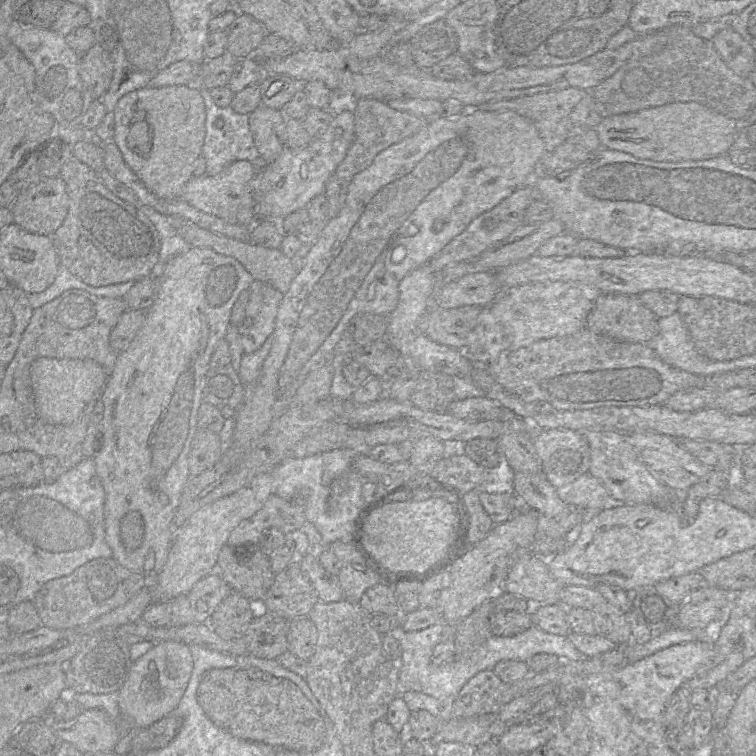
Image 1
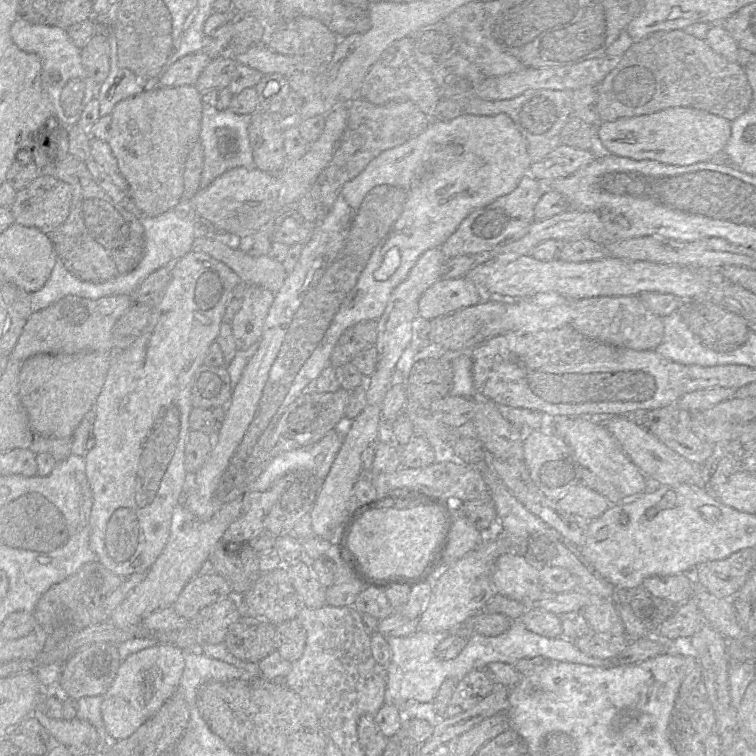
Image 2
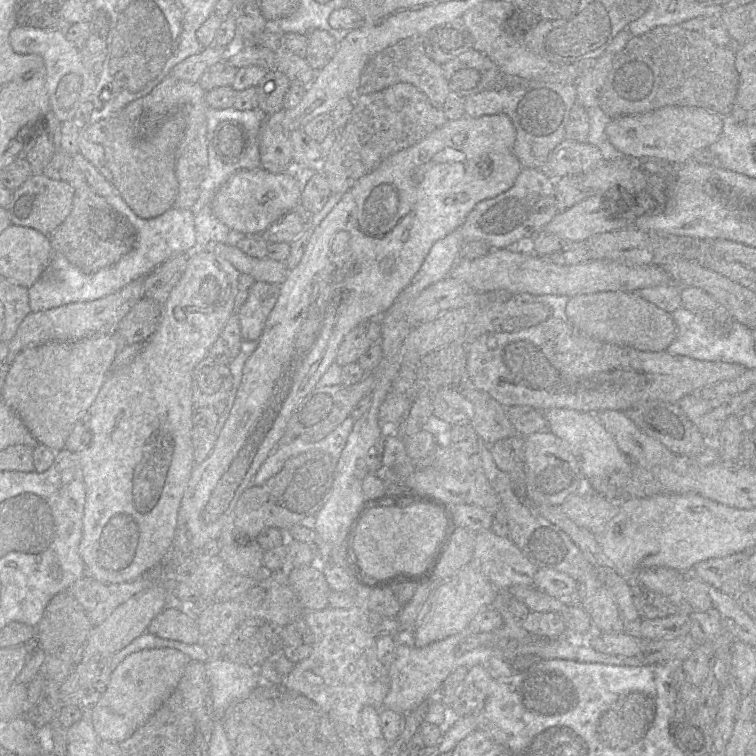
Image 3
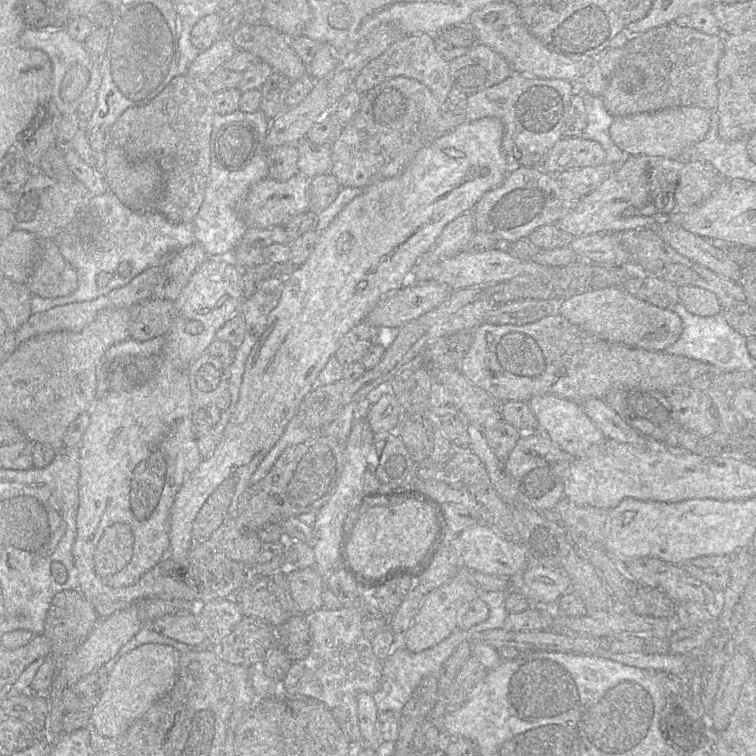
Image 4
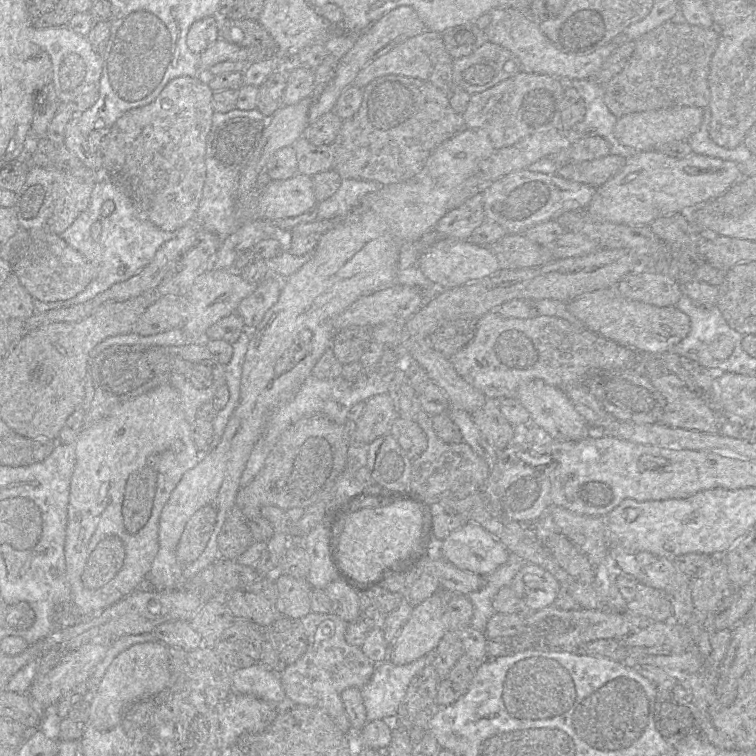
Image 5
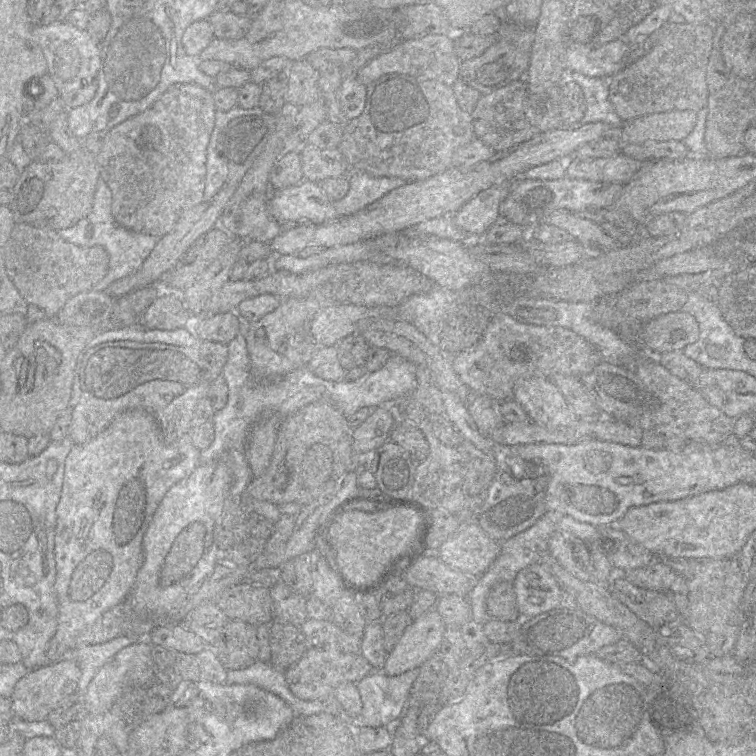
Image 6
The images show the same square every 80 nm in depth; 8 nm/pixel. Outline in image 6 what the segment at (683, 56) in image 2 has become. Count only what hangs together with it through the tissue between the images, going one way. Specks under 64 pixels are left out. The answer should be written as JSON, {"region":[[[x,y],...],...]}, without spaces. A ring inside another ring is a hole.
{"region":[[[666,22],[649,38],[651,50],[608,79],[608,100],[622,121],[672,110],[697,112],[707,104],[705,72],[714,30],[705,24]]]}

